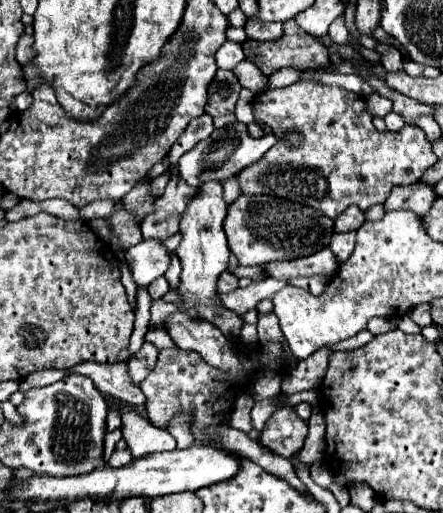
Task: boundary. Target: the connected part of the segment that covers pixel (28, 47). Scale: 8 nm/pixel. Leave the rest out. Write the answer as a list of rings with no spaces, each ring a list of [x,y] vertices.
[[[24,34],[24,36],[20,38],[20,42],[18,42],[18,46],[16,46],[16,60],[18,60],[20,64],[26,64],[26,60],[30,60],[30,56],[34,56],[32,44],[34,44],[32,36]]]

